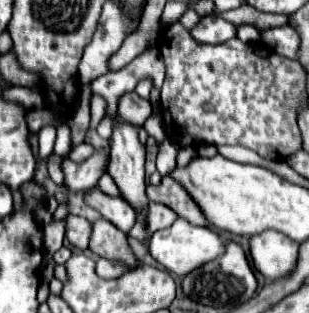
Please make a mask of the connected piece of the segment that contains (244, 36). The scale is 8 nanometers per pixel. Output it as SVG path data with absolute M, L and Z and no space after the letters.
M243 24L243 26L239 26L239 30L237 30L237 38L243 40L243 42L259 42L259 30L255 30L255 28L249 26L249 24Z

